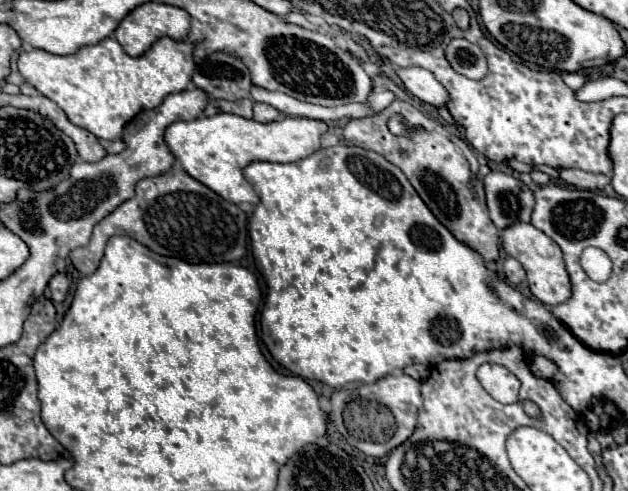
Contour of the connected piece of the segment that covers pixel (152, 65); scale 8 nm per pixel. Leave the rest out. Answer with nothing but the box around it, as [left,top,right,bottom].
[17,38,195,140]

